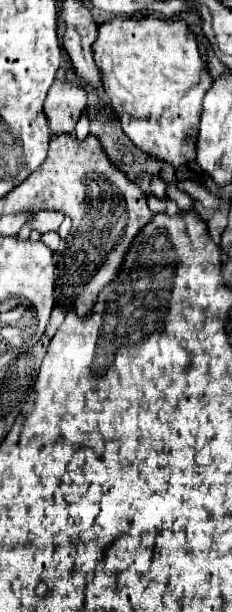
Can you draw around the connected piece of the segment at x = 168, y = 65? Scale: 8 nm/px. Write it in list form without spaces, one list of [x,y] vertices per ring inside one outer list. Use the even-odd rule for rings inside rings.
[[[118,17],[100,25],[92,49],[102,85],[126,137],[150,157],[174,167],[194,161],[198,115],[214,79],[206,71],[188,25],[156,17]]]

